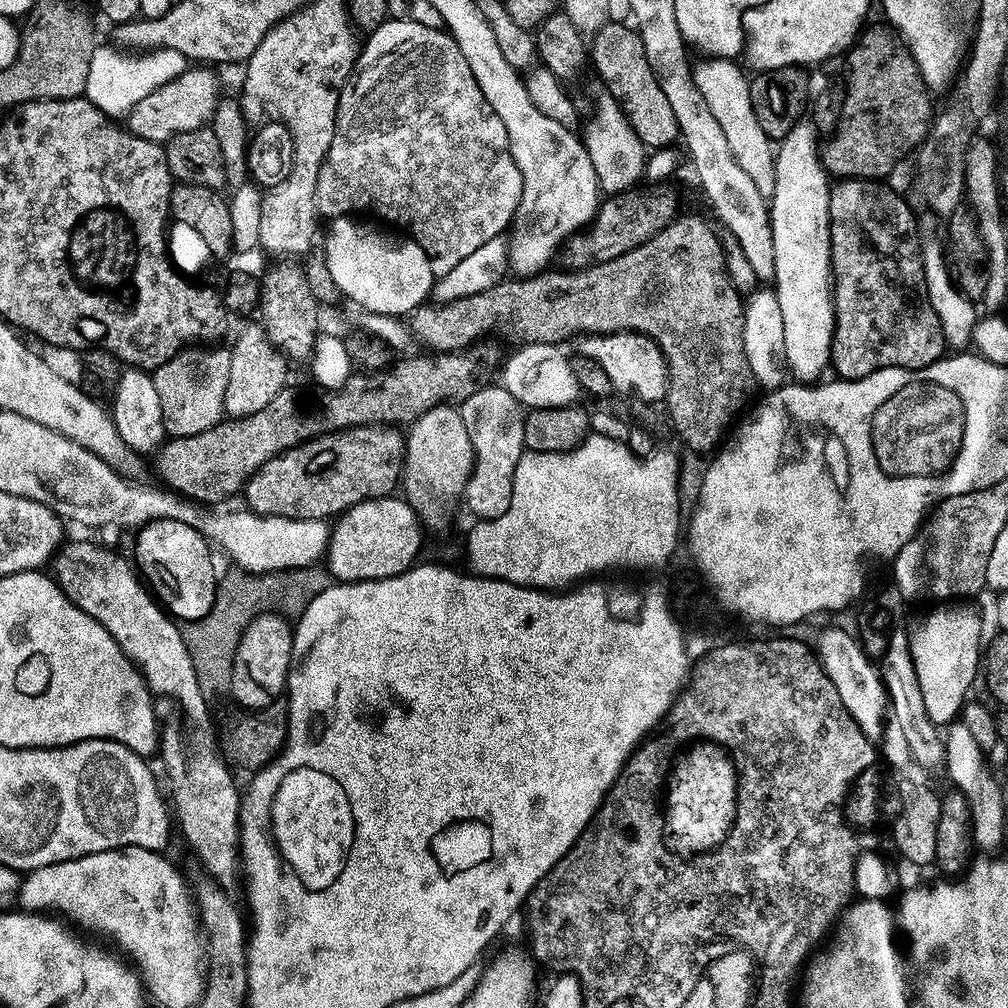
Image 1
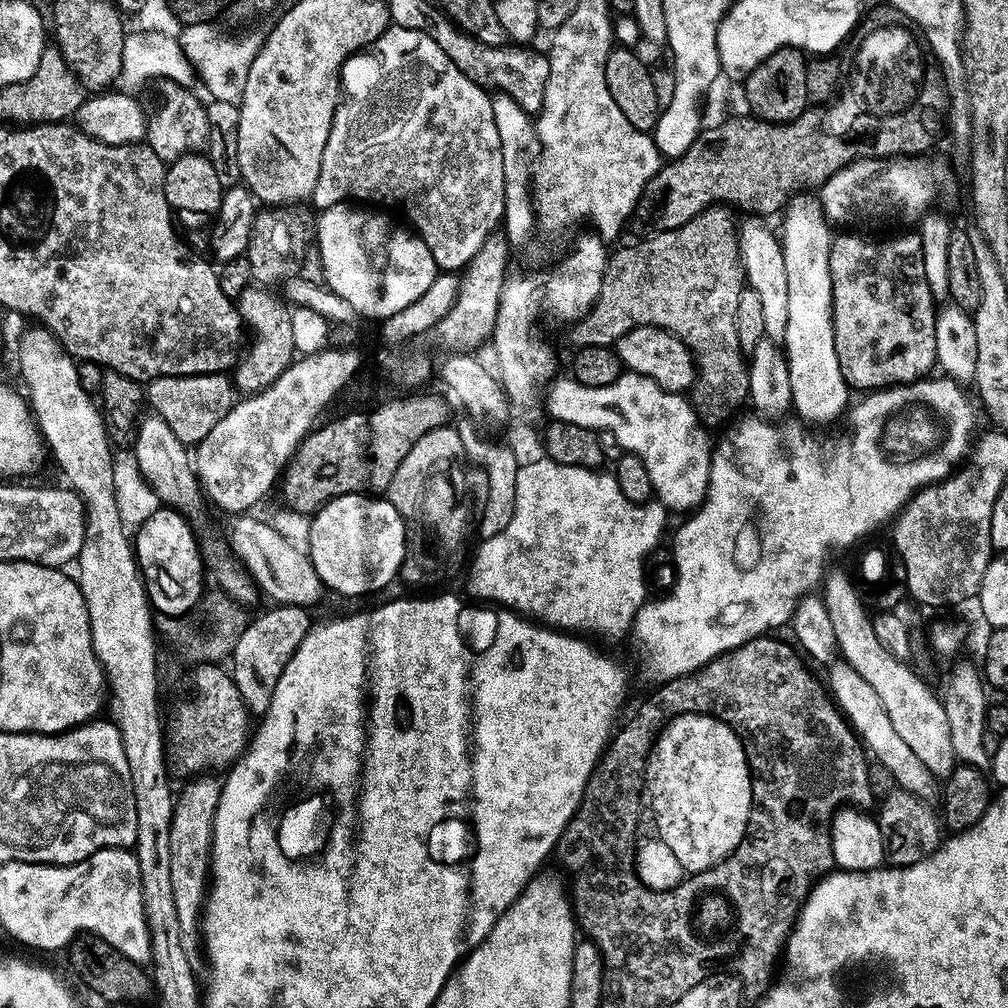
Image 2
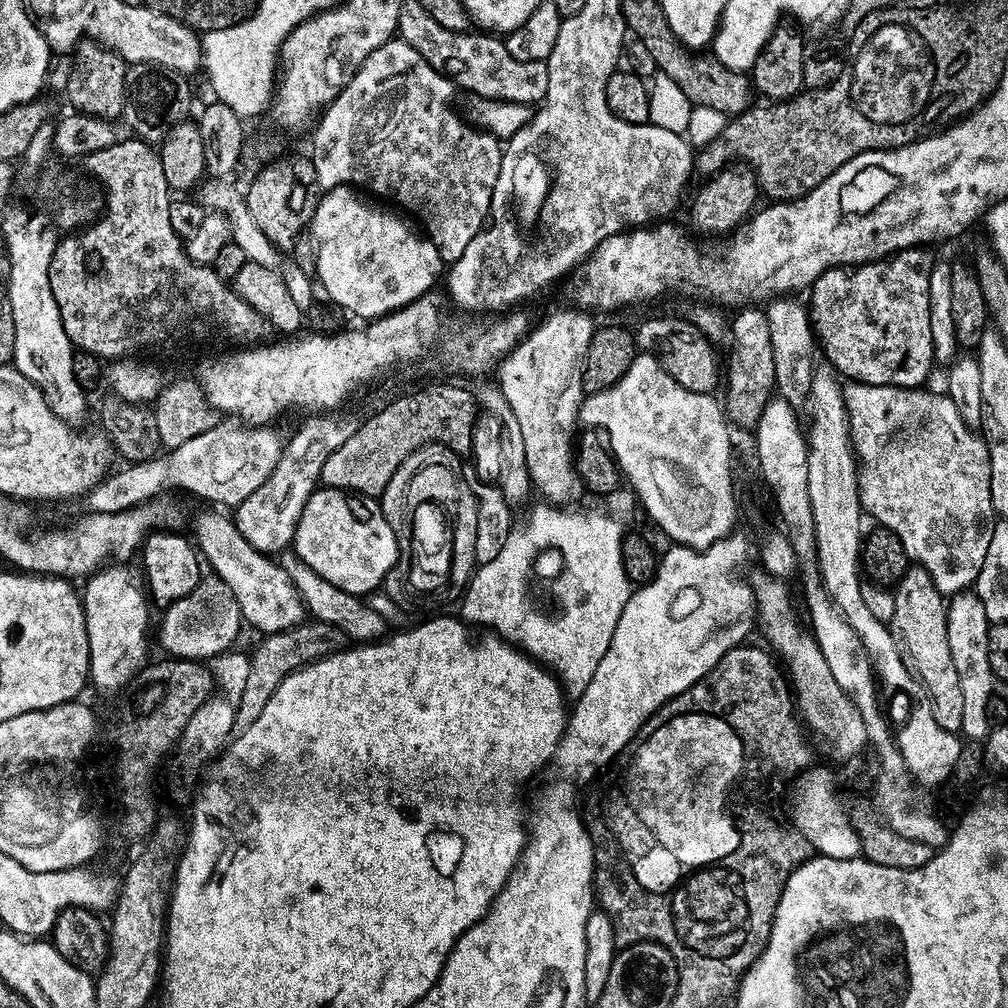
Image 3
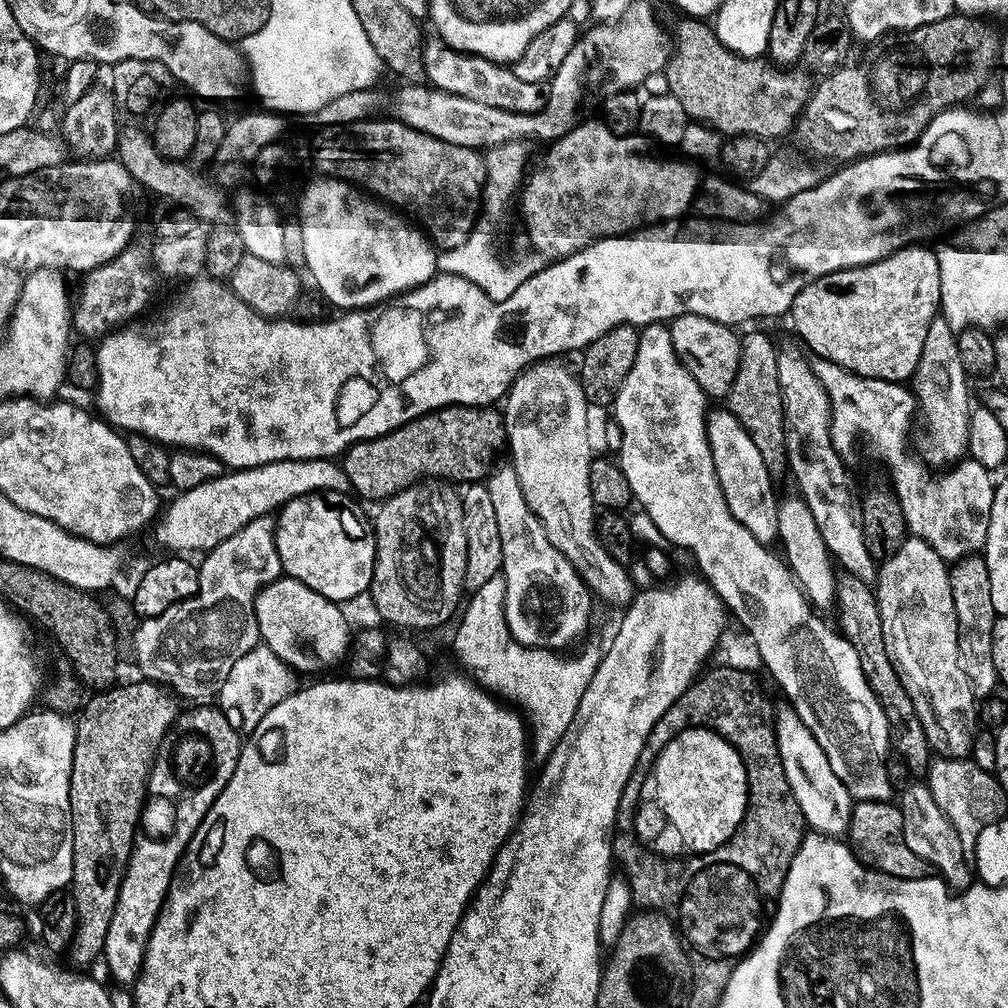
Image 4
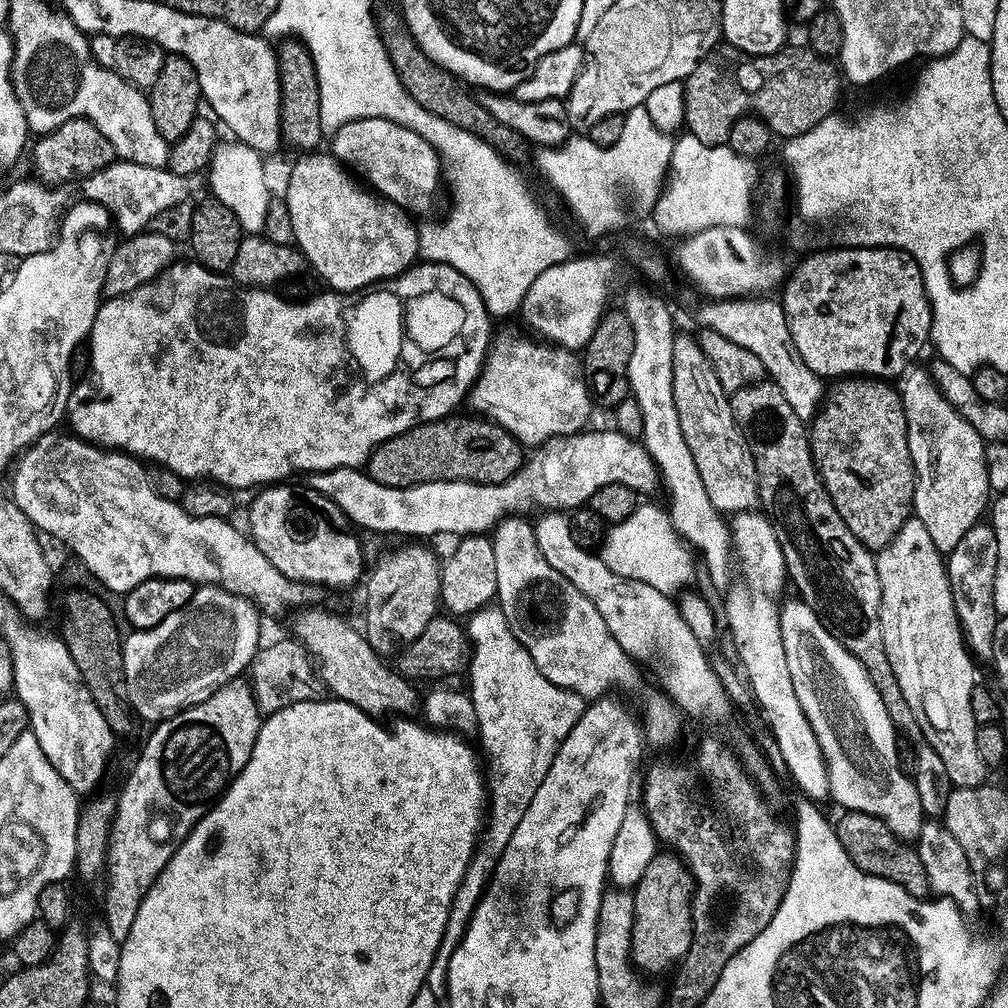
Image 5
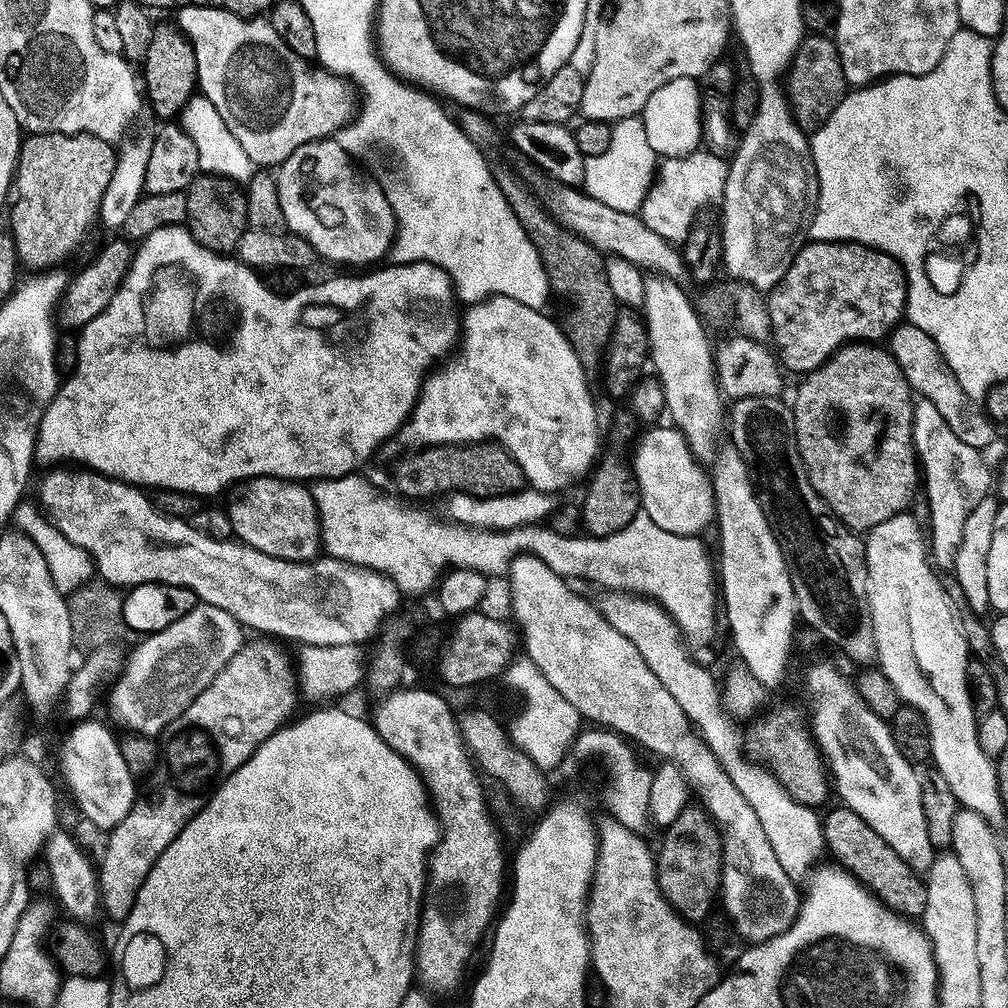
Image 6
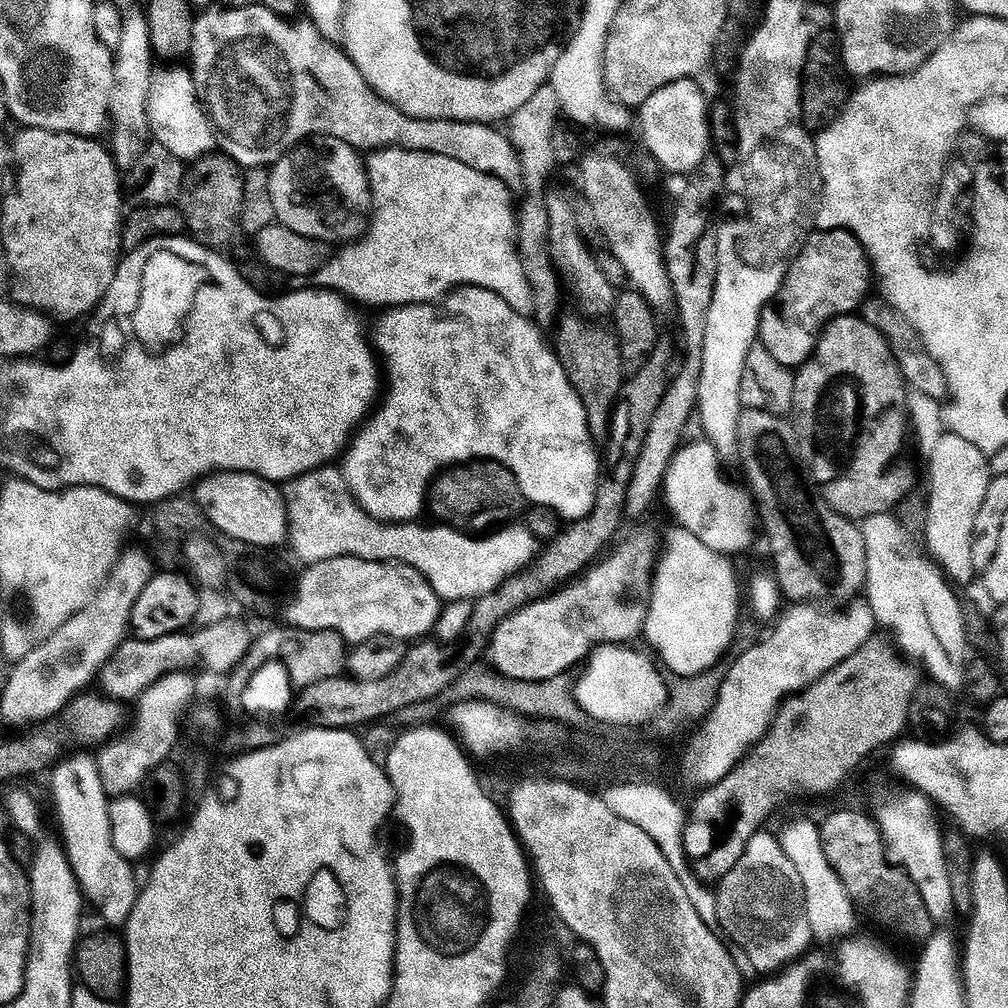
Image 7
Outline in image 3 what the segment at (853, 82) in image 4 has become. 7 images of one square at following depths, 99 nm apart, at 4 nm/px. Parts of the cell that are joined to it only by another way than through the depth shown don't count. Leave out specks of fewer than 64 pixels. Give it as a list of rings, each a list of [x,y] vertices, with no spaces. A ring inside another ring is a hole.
[[[844,67],[842,74],[837,78],[829,88],[823,90],[808,90],[803,94],[796,95],[792,99],[783,102],[772,102],[766,107],[749,107],[748,111],[733,115],[727,121],[725,129],[712,141],[704,147],[701,147],[694,156],[694,168],[697,173],[700,172],[704,178],[711,178],[723,168],[729,167],[733,162],[739,162],[741,165],[751,168],[752,173],[756,175],[756,183],[759,191],[764,192],[772,202],[783,202],[786,200],[797,200],[799,196],[805,196],[810,190],[814,190],[838,166],[846,166],[850,158],[854,158],[854,150],[848,140],[844,140],[846,134],[832,134],[830,132],[830,120],[832,112],[838,112],[838,108],[844,106],[846,98],[852,98],[852,68]]]

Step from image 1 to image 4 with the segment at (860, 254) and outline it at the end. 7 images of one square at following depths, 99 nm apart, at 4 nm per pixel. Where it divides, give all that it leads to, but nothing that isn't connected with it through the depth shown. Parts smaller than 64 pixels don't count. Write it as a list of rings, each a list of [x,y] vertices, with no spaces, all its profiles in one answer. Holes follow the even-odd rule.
[[[913,242],[878,262],[843,268],[810,282],[794,298],[790,313],[792,328],[800,335],[799,343],[813,357],[834,362],[860,376],[895,384],[911,381],[925,345],[926,330],[940,312],[942,278],[938,258],[933,249],[924,246]]]

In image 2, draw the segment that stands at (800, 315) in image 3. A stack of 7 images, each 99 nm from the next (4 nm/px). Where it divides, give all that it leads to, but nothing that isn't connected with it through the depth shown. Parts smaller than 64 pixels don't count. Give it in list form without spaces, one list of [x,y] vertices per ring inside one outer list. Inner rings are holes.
[[[749,215],[749,220],[741,219],[738,224],[738,246],[744,267],[747,287],[758,294],[762,302],[762,315],[766,322],[767,339],[783,341],[786,334],[786,317],[788,316],[788,299],[790,290],[786,287],[786,262],[784,249],[780,247],[777,233],[768,229],[769,221],[759,215]]]

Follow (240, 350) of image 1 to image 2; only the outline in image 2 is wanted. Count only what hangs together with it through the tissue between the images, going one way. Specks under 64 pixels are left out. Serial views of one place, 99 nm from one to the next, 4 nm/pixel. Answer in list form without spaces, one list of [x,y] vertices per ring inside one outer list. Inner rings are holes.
[[[250,286],[242,292],[238,301],[245,329],[256,335],[256,341],[247,345],[248,353],[246,348],[234,369],[234,388],[240,394],[258,393],[270,387],[291,366],[297,355],[289,305],[272,292],[275,291],[264,286]]]

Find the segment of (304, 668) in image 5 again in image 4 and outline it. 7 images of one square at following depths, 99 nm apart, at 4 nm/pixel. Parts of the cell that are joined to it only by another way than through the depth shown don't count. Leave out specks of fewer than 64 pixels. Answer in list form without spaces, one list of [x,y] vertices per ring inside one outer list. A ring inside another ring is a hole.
[[[263,642],[257,643],[255,648],[242,654],[234,666],[230,666],[230,674],[226,674],[218,689],[218,707],[236,732],[250,733],[258,726],[258,722],[262,722],[262,718],[266,718],[266,714],[270,714],[270,710],[274,710],[274,706],[278,706],[278,702],[296,691],[298,681],[295,675],[297,673],[292,665],[278,658],[274,650],[270,650]]]

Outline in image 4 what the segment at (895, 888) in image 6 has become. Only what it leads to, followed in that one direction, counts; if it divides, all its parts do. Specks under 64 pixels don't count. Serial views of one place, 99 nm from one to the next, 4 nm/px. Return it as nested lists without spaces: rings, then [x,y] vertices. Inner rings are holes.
[[[858,800],[852,805],[846,843],[860,863],[875,872],[890,874],[894,878],[922,878],[929,875],[928,861],[918,858],[902,834],[902,814],[895,803],[887,800]]]

